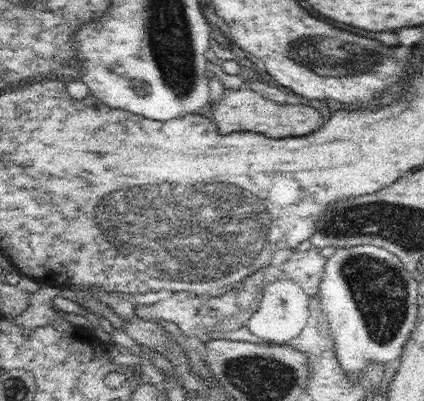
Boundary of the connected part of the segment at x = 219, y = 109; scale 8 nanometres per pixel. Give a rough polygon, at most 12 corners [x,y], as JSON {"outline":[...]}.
{"outline":[[250,86],[225,88],[210,117],[223,135],[307,136],[316,108],[281,105]]}

